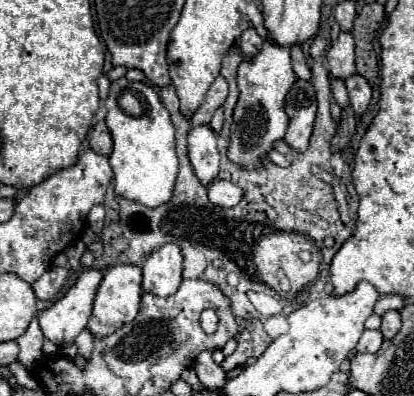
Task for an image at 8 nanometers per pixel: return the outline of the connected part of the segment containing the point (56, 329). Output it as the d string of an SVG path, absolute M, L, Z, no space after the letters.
M95 268L83 270L79 274L77 282L69 288L69 292L61 300L57 300L51 308L47 308L45 312L39 314L39 326L41 326L41 332L47 340L51 340L57 346L67 346L67 344L75 342L75 338L87 326L87 320L89 320L91 310L93 310L93 298L95 298L95 292L97 292L101 278L103 278L103 270L95 270Z

